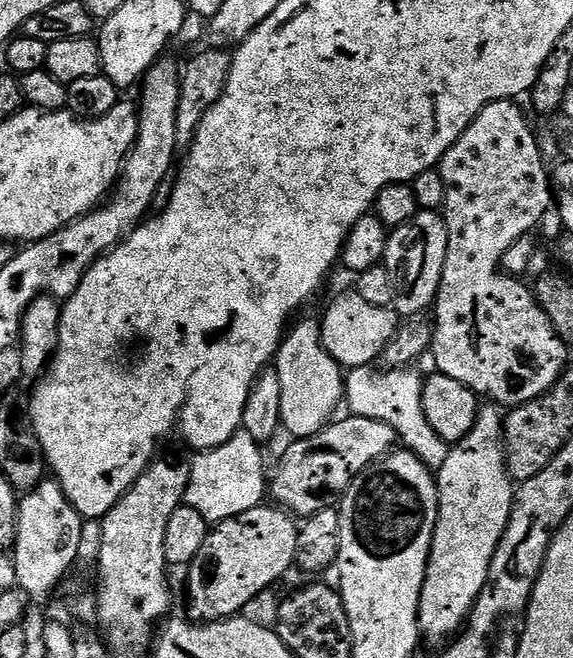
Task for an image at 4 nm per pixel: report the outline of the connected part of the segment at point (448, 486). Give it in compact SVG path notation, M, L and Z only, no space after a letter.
M481 407L470 434L466 434L466 438L462 438L462 442L449 447L446 462L435 473L435 478L436 489L440 495L438 522L434 530L428 569L426 570L426 578L418 602L420 635L425 641L444 640L447 636L449 638L453 637L460 629L465 627L478 594L488 586L490 562L494 558L502 534L510 522L512 501L514 499L514 481L506 463L504 416L499 407Z

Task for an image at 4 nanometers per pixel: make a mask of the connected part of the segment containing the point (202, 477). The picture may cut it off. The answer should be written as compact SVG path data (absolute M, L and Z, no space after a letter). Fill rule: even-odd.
M238 431L222 446L203 449L195 456L186 476L184 501L187 507L206 518L209 525L215 526L263 503L262 498L268 490L268 476L264 474L266 458L259 441L250 434Z

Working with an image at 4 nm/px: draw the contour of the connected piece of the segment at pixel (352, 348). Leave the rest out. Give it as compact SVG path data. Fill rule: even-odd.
M355 290L340 292L328 304L320 323L320 338L330 358L344 370L367 368L375 365L384 355L390 338L398 327L398 316L392 308L373 306Z

